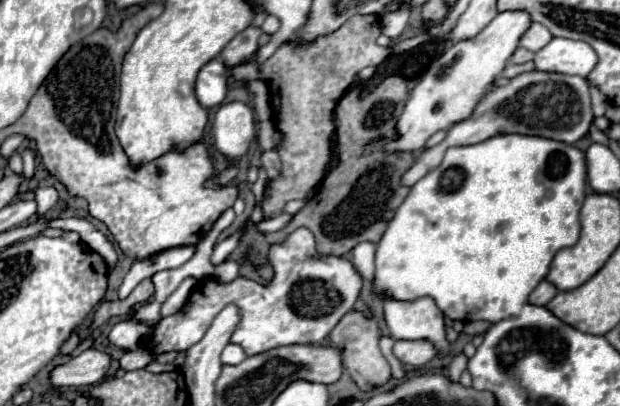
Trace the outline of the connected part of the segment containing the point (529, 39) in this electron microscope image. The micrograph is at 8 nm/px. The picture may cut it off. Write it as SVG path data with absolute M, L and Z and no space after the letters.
M532 23L532 25L528 27L528 31L522 35L520 47L526 47L526 49L530 49L530 51L538 51L538 49L542 49L544 43L548 43L550 39L552 39L552 35L550 35L550 31L548 31L544 25Z

